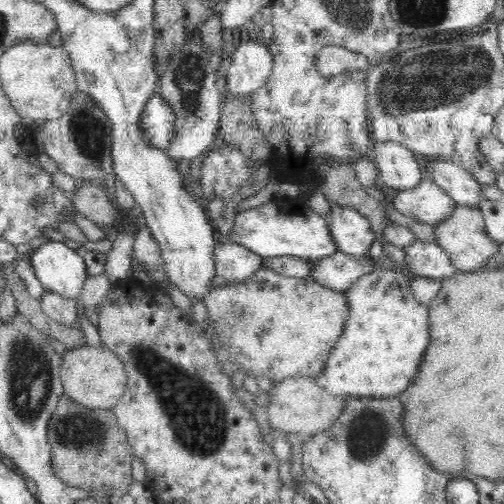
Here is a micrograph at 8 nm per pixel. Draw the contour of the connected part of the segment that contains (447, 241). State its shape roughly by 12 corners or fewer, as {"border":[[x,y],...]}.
{"border":[[457,205],[435,243],[457,271],[478,271],[499,252],[476,206]]}

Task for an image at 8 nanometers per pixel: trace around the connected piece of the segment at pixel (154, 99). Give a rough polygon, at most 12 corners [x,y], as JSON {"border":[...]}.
{"border":[[152,95],[139,125],[150,146],[165,150],[176,115]]}

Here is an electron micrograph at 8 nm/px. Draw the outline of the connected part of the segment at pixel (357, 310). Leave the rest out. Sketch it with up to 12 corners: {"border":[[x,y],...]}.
{"border":[[401,267],[342,292],[348,320],[314,377],[382,398],[418,378],[430,306]]}

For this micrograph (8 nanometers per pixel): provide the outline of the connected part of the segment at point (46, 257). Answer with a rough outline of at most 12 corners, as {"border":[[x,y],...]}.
{"border":[[48,241],[27,256],[45,291],[77,299],[83,253]]}

